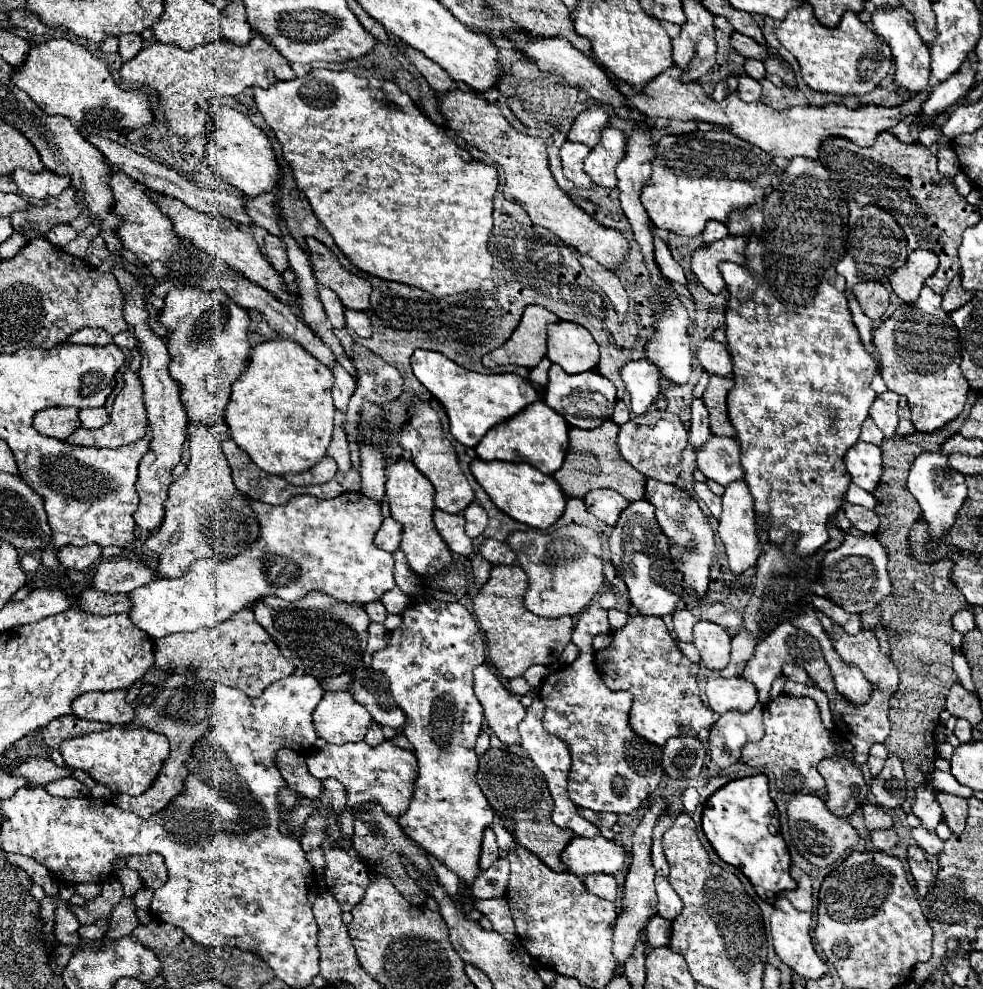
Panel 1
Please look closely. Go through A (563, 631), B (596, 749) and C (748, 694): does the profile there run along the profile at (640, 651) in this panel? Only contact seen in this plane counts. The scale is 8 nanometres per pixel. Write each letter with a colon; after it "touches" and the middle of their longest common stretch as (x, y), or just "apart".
A: apart
B: touches (630, 706)
C: touches (708, 704)

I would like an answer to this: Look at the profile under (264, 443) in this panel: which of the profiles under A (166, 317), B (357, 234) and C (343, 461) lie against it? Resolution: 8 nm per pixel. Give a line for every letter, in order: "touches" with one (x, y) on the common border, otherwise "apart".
A: touches (233, 384)
B: apart
C: touches (330, 441)

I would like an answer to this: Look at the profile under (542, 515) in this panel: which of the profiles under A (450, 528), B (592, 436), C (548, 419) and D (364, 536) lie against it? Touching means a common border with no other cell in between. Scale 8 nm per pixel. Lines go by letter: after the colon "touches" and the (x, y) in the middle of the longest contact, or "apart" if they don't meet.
A: apart
B: touches (559, 486)
C: touches (515, 462)
D: apart

